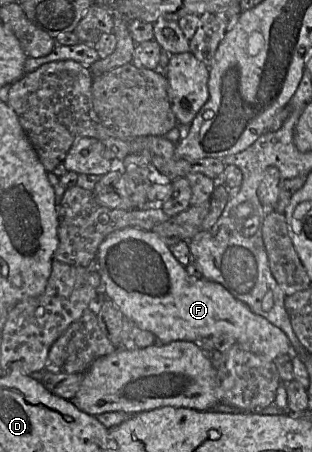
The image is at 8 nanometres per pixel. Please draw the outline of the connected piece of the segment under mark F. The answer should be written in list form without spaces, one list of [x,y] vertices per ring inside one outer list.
[[[126,227],[110,233],[100,244],[96,265],[101,277],[102,294],[111,300],[125,318],[141,329],[155,335],[158,342],[195,342],[213,335],[233,337],[244,350],[274,361],[277,357],[292,354],[292,345],[286,334],[265,318],[253,313],[243,302],[235,299],[222,285],[189,275],[173,256],[170,247],[152,230]]]

